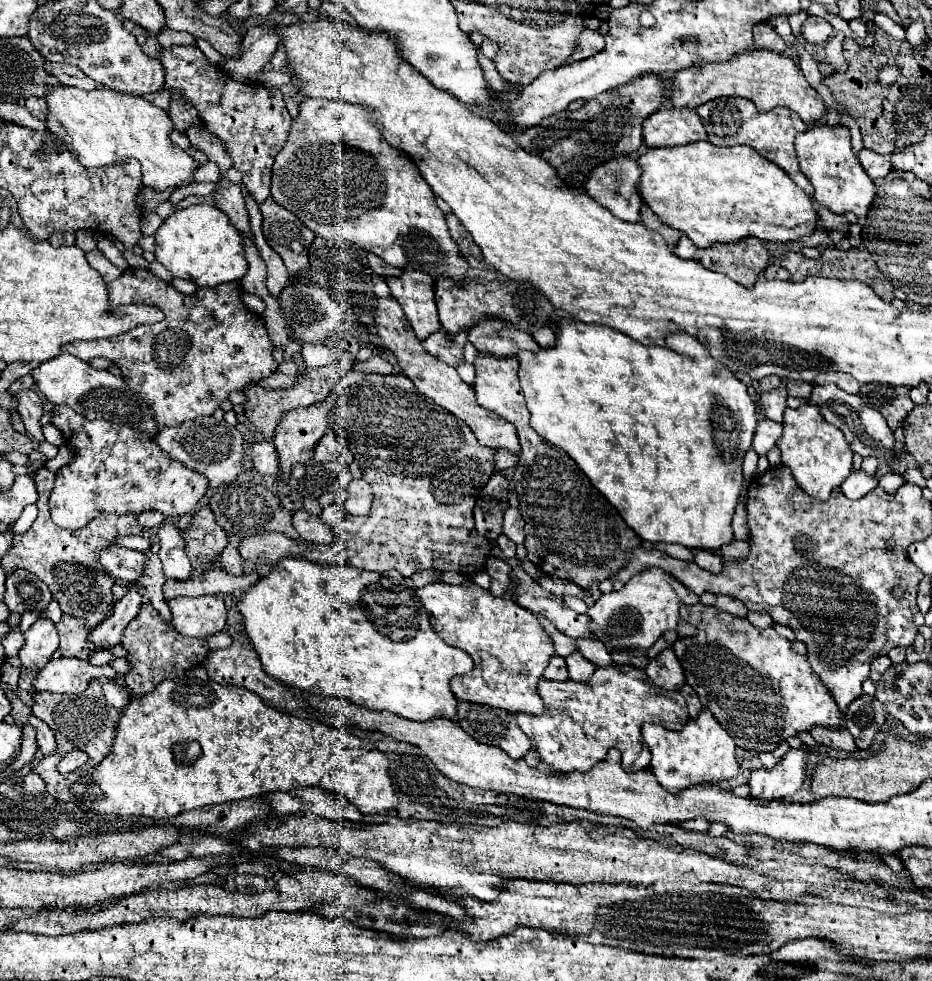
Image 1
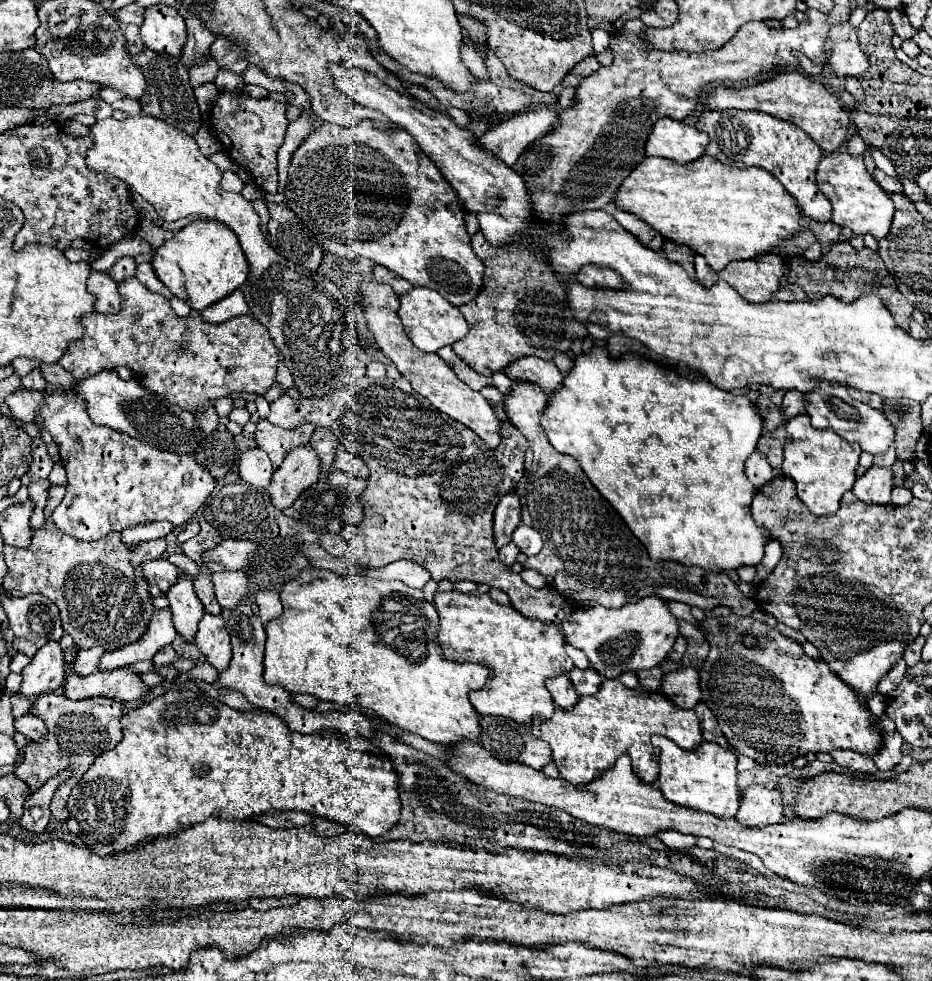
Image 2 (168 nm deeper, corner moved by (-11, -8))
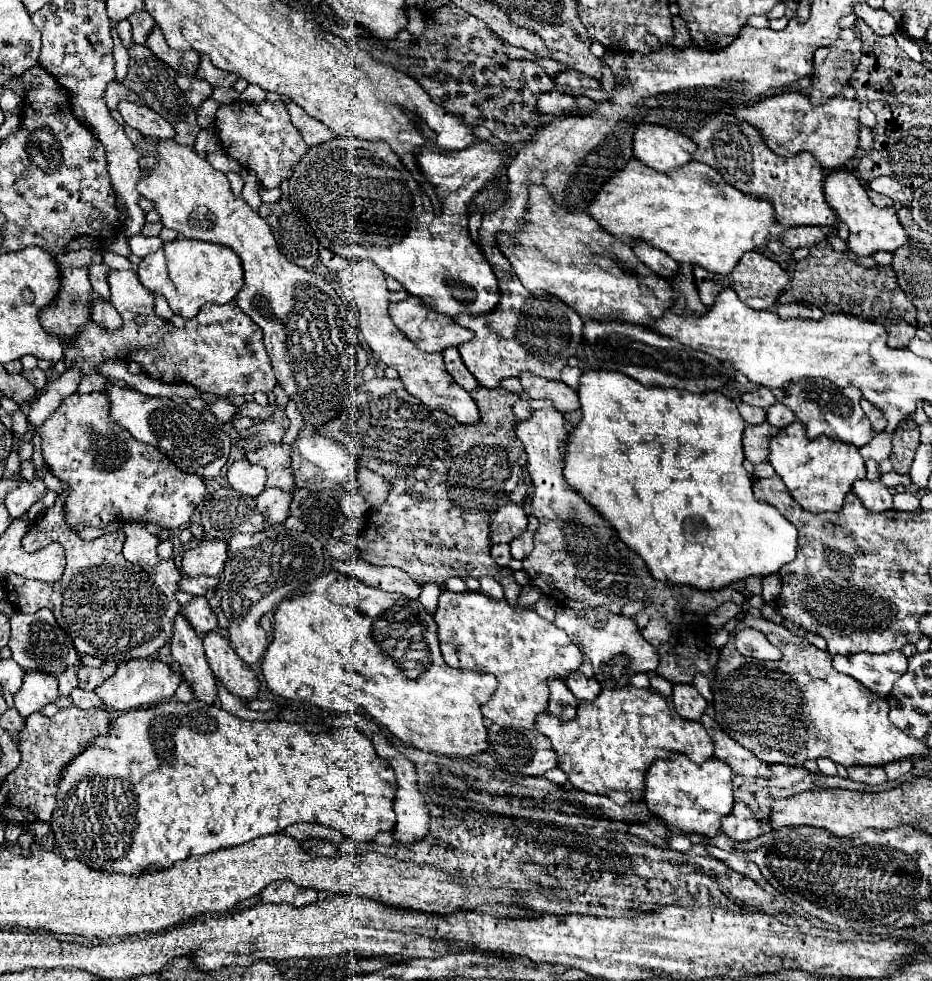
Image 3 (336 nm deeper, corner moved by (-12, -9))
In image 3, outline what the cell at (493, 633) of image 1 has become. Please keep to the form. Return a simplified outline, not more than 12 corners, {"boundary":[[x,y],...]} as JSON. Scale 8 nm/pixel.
{"boundary":[[440,595],[444,661],[492,673],[482,715],[534,727],[582,651],[534,609]]}

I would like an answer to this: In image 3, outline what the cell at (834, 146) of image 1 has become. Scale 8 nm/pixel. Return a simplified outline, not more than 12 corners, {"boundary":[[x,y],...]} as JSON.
{"boundary":[[828,171],[824,197],[858,257],[908,243],[896,209],[876,207],[850,171]]}

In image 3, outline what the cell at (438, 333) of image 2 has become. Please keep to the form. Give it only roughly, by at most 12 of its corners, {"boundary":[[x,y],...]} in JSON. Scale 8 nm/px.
{"boundary":[[418,297],[390,303],[390,317],[428,353],[474,337]]}

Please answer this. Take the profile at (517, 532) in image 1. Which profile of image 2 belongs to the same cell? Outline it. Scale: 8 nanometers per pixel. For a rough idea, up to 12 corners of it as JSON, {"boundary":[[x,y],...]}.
{"boundary":[[517,526],[513,542],[517,548],[535,556],[543,540],[531,526]]}

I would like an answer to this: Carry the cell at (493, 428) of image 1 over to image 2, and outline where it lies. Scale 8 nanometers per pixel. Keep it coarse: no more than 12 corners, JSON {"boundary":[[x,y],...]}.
{"boundary":[[365,280],[367,326],[415,392],[471,428],[503,438],[493,406],[437,354],[407,338],[389,284]]}

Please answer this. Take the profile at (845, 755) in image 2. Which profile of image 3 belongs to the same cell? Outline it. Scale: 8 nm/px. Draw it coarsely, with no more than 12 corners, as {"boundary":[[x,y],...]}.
{"boundary":[[850,767],[848,777],[866,785],[888,779],[882,767]]}

